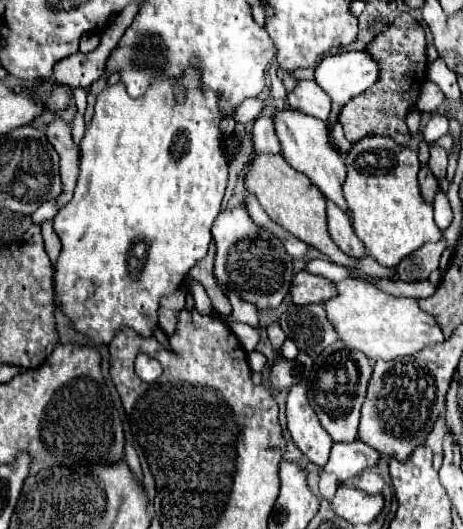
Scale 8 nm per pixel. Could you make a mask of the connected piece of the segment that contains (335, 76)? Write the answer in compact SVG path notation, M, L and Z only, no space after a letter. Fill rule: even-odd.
M342 52L324 56L316 66L316 84L328 92L332 100L332 116L328 116L328 126L334 126L342 106L370 88L376 82L378 64L364 52Z

